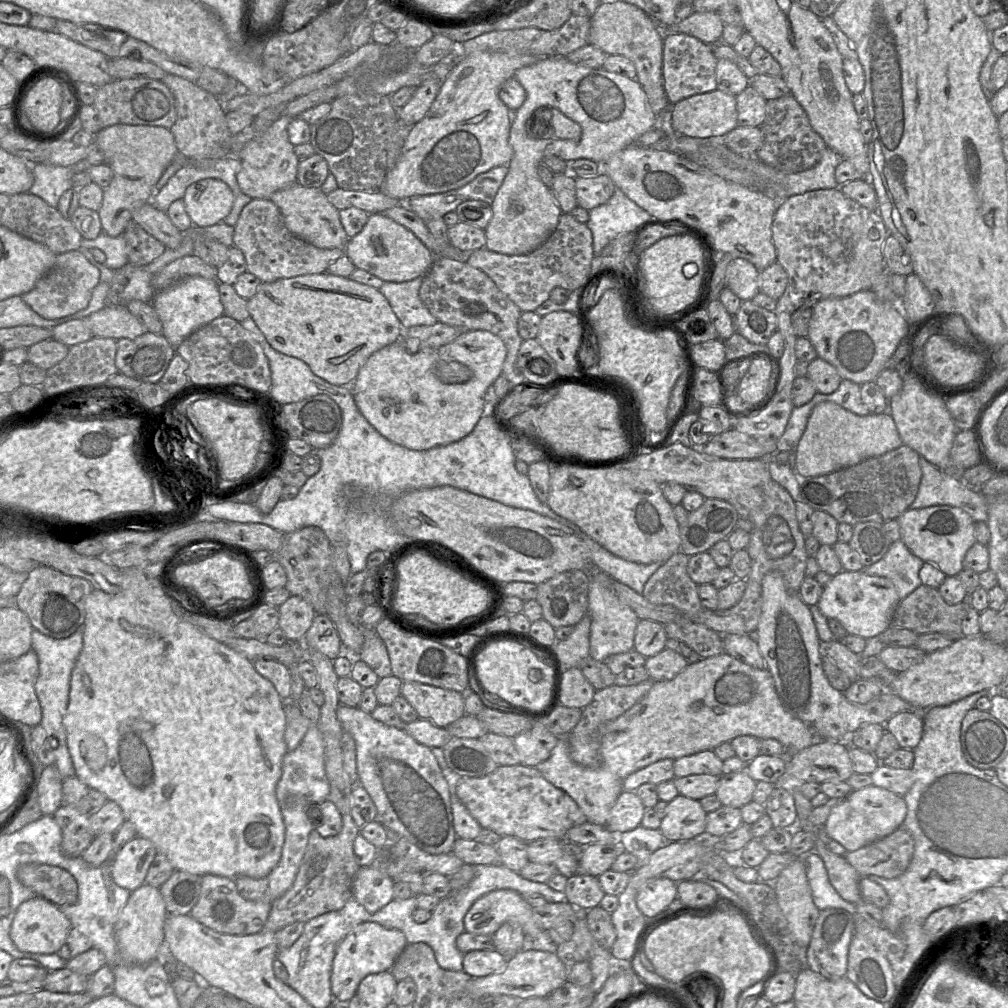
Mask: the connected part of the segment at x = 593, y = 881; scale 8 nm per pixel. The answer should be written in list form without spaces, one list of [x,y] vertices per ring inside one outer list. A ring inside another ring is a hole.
[[[578,874],[568,878],[563,899],[579,910],[590,910],[600,905],[604,895],[598,877]]]

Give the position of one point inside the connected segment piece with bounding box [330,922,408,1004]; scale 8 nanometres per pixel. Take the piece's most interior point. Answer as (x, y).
(370, 948)

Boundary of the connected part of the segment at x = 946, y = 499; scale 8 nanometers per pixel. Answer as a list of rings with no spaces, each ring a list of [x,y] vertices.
[[[919,456],[922,471],[918,493],[909,509],[947,505],[962,509],[975,522],[988,520],[988,499],[967,486],[959,477],[944,473],[923,456]]]

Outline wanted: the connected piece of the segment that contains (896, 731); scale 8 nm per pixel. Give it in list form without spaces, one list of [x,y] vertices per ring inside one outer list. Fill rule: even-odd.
[[[900,712],[892,716],[884,726],[896,738],[900,748],[913,750],[921,741],[924,719],[913,712]]]

